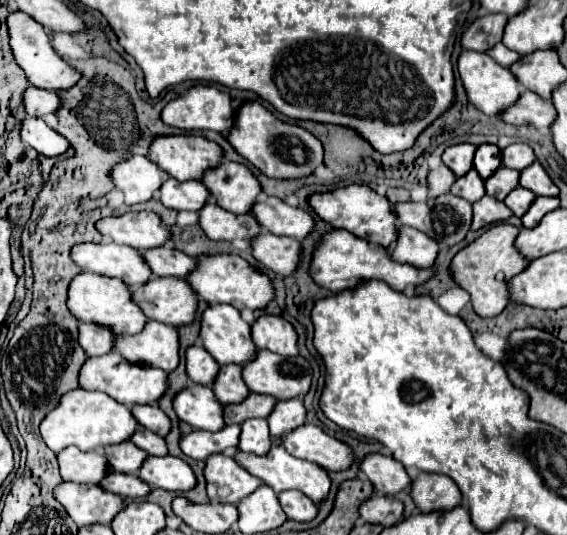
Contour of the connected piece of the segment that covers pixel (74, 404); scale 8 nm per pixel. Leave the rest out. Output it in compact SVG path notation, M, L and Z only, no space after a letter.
M78 388L62 396L58 408L54 408L54 412L50 412L42 420L40 432L46 446L52 452L60 452L68 446L76 446L82 452L88 452L88 450L98 450L98 448L106 448L130 440L132 434L138 430L138 426L140 424L132 416L128 406L116 402L104 392L88 392Z

